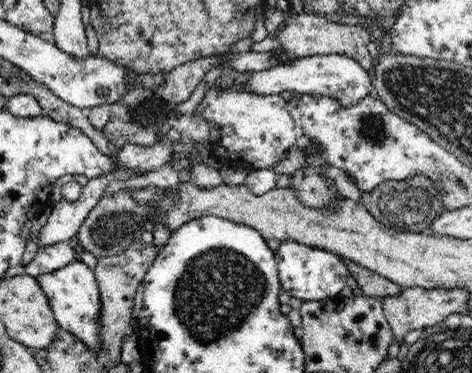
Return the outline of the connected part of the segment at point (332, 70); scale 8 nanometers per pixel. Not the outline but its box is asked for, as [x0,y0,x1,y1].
[246,54,373,107]

